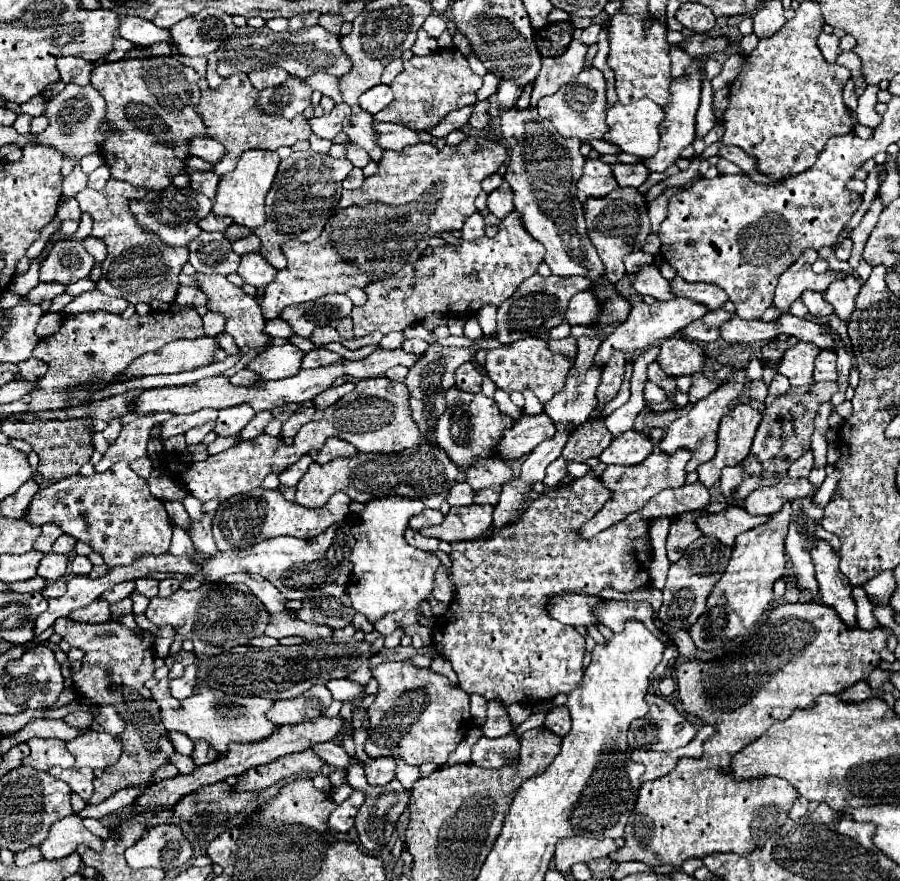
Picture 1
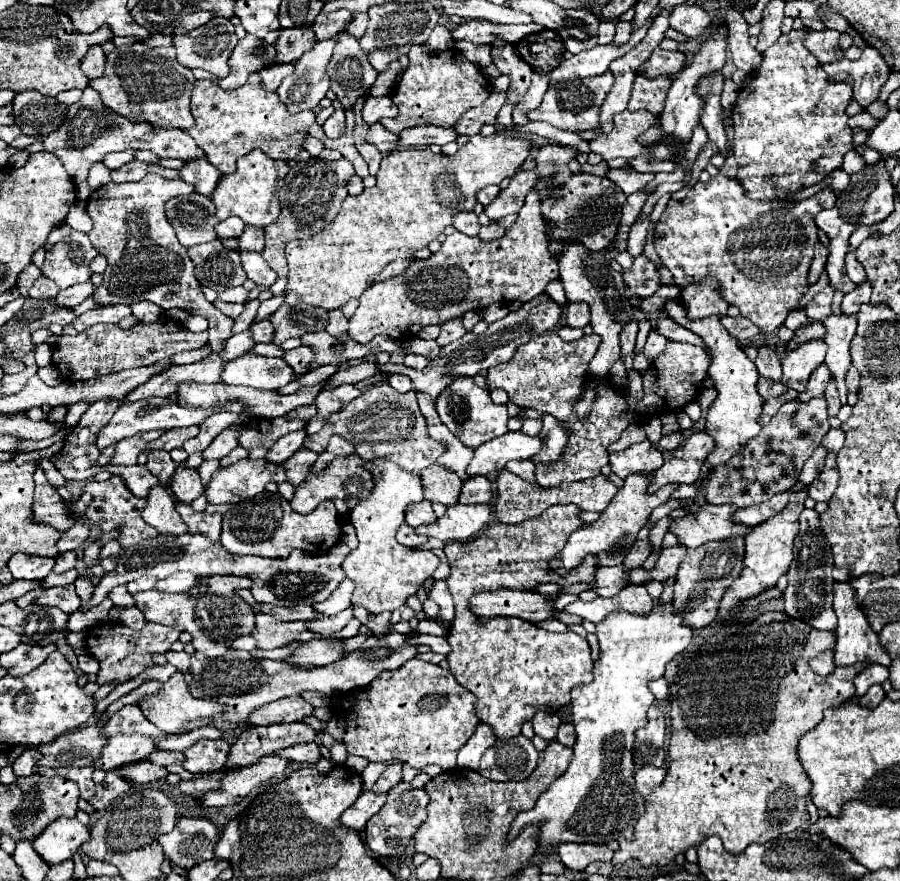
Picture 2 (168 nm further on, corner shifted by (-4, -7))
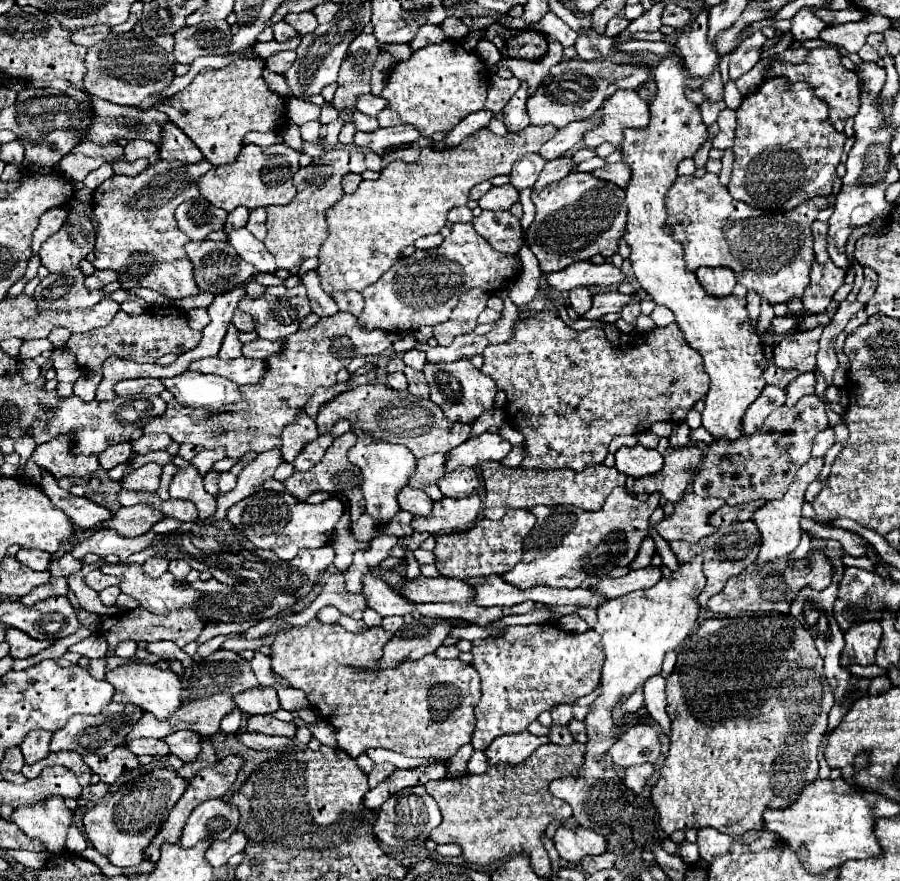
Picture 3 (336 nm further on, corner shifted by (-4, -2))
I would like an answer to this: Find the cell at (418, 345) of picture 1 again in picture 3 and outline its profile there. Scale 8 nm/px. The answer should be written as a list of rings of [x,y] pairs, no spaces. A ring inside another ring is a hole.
[[[407,350],[403,352],[403,362],[405,366],[411,366],[415,370],[421,370],[425,366],[425,352],[423,350]]]

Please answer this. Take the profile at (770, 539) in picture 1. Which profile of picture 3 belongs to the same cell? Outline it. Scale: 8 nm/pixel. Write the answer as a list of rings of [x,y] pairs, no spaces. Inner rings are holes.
[[[811,458],[807,464],[803,464],[793,480],[793,484],[787,488],[785,496],[781,500],[773,500],[773,502],[767,502],[763,508],[759,508],[755,512],[755,516],[751,518],[759,532],[761,532],[761,548],[759,548],[759,554],[757,554],[757,560],[755,564],[767,564],[771,560],[777,560],[777,558],[785,558],[787,554],[791,554],[799,540],[801,540],[801,526],[799,526],[799,520],[801,520],[801,506],[803,506],[803,494],[807,490],[807,486],[819,476],[823,468],[823,458]]]

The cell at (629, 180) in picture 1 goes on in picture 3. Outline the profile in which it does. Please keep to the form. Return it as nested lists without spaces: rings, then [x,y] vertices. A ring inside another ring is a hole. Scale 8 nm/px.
[[[617,162],[617,164],[605,164],[603,168],[599,170],[593,170],[593,176],[595,178],[601,178],[601,180],[609,180],[621,188],[627,186],[627,180],[631,178],[631,168],[623,162]]]

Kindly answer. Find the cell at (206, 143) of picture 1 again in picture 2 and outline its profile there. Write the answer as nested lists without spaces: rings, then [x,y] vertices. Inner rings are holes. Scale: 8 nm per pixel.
[[[87,87],[83,91],[83,97],[69,107],[65,125],[61,125],[57,133],[45,137],[43,143],[47,151],[55,153],[63,161],[69,177],[77,185],[87,181],[87,173],[93,163],[99,163],[107,153],[115,153],[115,151],[145,149],[155,153],[157,157],[179,157],[183,161],[203,157],[201,149],[195,145],[195,141],[191,141],[191,137],[185,131],[173,127],[163,127],[163,129],[153,127],[147,121],[129,121],[123,115],[105,107],[103,101],[99,99],[99,93],[95,93],[91,87]]]

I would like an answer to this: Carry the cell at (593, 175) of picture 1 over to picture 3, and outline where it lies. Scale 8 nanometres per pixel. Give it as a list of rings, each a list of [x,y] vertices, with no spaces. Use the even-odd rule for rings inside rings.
[[[573,172],[531,194],[531,200],[537,212],[527,238],[543,272],[561,270],[573,262],[589,260],[595,254],[611,256],[617,252],[617,240],[625,232],[627,222],[627,202],[623,188],[617,184],[599,180],[589,172]]]

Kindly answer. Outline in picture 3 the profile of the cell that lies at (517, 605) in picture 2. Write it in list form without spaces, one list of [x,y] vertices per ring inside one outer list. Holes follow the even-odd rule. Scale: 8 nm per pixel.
[[[425,578],[405,580],[401,594],[411,602],[449,602],[449,604],[471,604],[471,584],[453,578]]]

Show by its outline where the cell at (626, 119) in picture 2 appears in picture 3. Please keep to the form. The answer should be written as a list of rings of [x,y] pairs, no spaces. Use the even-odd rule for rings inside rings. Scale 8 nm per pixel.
[[[619,90],[603,102],[601,124],[583,136],[589,148],[597,148],[603,142],[619,148],[623,144],[625,128],[645,128],[649,120],[649,106],[639,100],[635,90]]]

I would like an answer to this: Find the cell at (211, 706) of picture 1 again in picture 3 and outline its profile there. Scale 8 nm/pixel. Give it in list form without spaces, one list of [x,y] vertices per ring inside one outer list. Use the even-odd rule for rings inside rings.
[[[125,664],[121,668],[107,672],[105,680],[115,686],[113,702],[135,704],[135,706],[143,708],[143,712],[151,712],[157,720],[165,720],[167,716],[171,716],[171,712],[177,712],[183,704],[181,680],[169,668],[157,668],[153,664]]]

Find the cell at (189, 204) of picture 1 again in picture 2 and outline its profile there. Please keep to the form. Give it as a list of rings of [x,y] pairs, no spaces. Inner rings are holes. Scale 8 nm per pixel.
[[[191,193],[175,197],[167,203],[167,219],[177,231],[177,239],[183,247],[209,243],[217,239],[215,205],[209,197]]]

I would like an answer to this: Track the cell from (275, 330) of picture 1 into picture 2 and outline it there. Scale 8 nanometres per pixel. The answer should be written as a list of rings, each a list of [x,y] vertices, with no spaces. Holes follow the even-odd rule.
[[[267,319],[251,323],[251,333],[253,333],[253,341],[255,343],[271,343],[271,339],[273,339],[273,325]]]

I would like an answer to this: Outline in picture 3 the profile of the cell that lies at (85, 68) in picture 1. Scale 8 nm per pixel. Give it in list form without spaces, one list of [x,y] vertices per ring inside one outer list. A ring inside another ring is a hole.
[[[91,26],[91,28],[85,28],[85,30],[77,30],[71,40],[75,44],[83,44],[83,46],[93,46],[97,44],[99,40],[103,40],[105,36],[109,34],[109,28],[107,26]]]

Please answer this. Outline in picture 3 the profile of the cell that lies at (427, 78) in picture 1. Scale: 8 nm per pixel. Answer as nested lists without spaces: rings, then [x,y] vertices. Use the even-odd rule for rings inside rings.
[[[445,40],[441,44],[425,46],[413,52],[407,62],[397,62],[391,70],[389,82],[381,94],[389,100],[389,106],[379,112],[379,124],[381,128],[413,124],[423,136],[451,130],[461,118],[483,108],[483,102],[487,100],[487,80],[487,66],[475,52],[465,50],[461,42]]]

